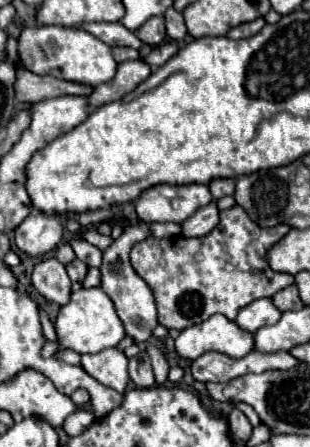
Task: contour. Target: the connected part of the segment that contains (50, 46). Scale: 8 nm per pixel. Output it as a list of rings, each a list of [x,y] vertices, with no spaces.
[[[63,26],[25,28],[19,36],[19,54],[23,66],[35,74],[41,76],[49,74],[89,86],[109,82],[117,70],[117,62],[111,56],[111,48],[93,34],[79,28],[63,28]]]

